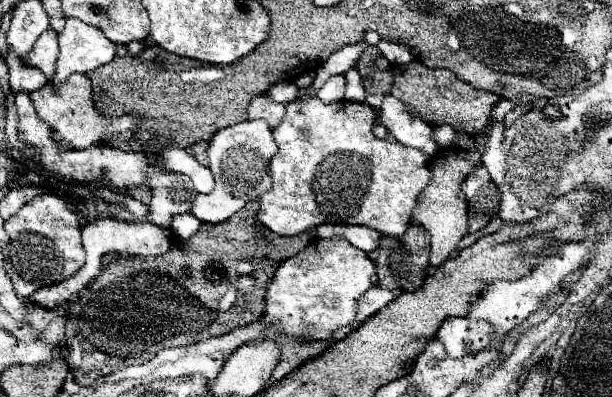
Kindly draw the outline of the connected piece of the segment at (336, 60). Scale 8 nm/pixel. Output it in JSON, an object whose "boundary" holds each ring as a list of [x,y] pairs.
{"boundary":[[[362,40],[362,42],[356,42],[356,44],[348,44],[348,46],[344,46],[342,50],[334,52],[334,54],[318,68],[318,72],[316,72],[318,76],[316,76],[312,88],[308,90],[306,96],[314,96],[314,94],[324,86],[324,82],[326,82],[330,76],[334,76],[334,74],[346,74],[350,68],[354,68],[354,64],[360,60],[360,56],[362,56],[362,52],[364,52],[366,48],[368,48],[368,42]]]}

